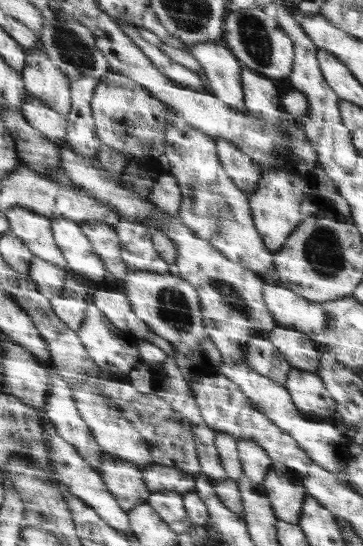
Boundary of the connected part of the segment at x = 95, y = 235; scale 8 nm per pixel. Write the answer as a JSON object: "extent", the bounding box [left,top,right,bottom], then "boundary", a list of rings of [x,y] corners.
{"extent":[81,219,129,287],"boundary":[[[98,219],[81,223],[86,236],[92,242],[93,250],[105,260],[110,271],[110,285],[123,287],[129,269],[122,258],[122,244],[117,229]]]}

